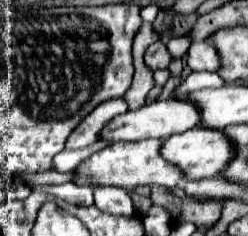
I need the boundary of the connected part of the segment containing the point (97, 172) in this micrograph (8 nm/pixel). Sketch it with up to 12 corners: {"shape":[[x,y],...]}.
{"shape":[[160,140],[118,142],[78,164],[74,184],[178,186]]}

